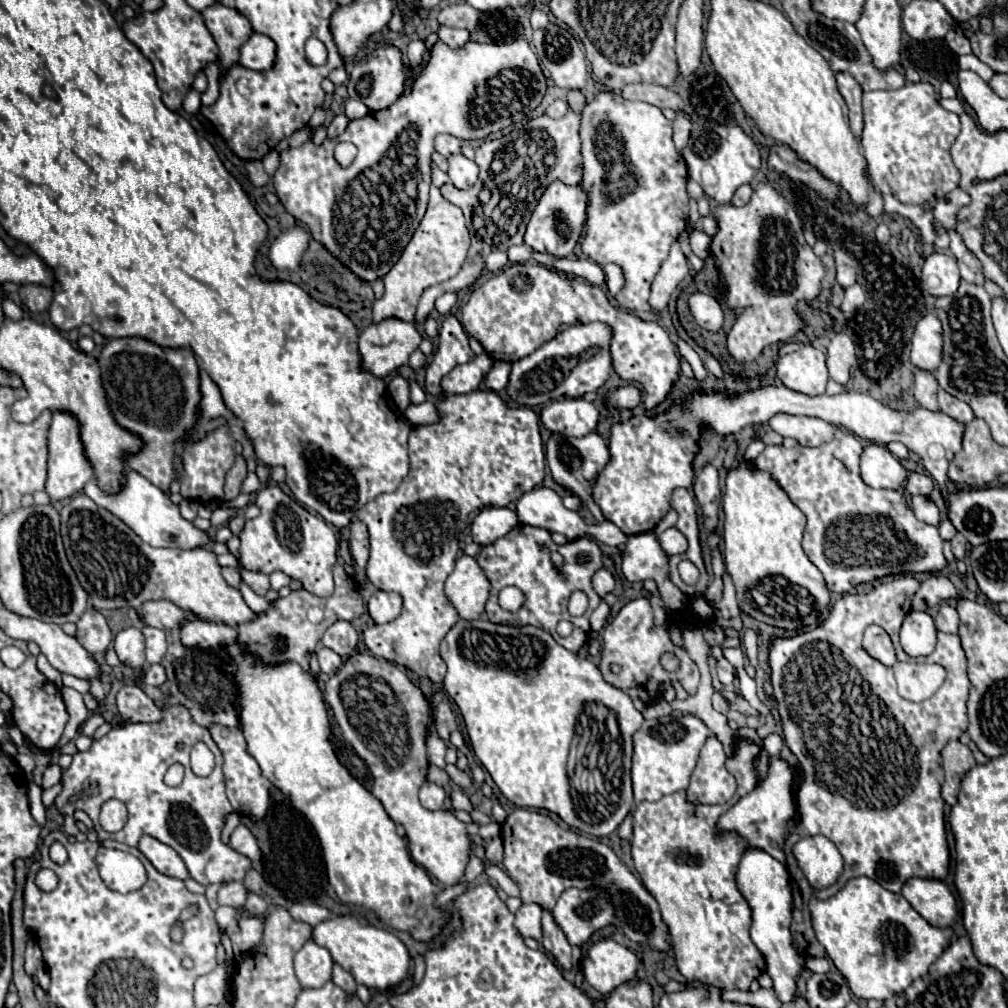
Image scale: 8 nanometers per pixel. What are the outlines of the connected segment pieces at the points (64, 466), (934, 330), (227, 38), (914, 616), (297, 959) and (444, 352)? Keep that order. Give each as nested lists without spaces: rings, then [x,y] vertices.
[[[52,412],[52,424],[48,432],[48,480],[46,492],[52,500],[64,500],[84,488],[84,484],[94,476],[94,468],[86,458],[84,444],[80,440],[80,424],[70,412]]]
[[[928,312],[922,316],[914,328],[912,336],[912,362],[918,368],[936,370],[942,356],[942,324],[940,320]]]
[[[220,2],[204,8],[202,16],[212,38],[220,48],[218,62],[224,70],[228,70],[238,62],[238,48],[252,34],[252,26],[246,16]]]
[[[912,610],[902,628],[900,644],[908,656],[928,656],[936,648],[936,626],[928,612]]]
[[[308,940],[294,956],[294,972],[302,988],[320,988],[332,976],[330,952]]]
[[[448,314],[440,328],[440,338],[438,338],[434,358],[426,366],[426,392],[430,394],[430,390],[442,390],[442,386],[440,386],[442,378],[452,368],[465,364],[473,357],[474,352],[468,346],[468,336],[466,336],[462,324],[452,314]]]

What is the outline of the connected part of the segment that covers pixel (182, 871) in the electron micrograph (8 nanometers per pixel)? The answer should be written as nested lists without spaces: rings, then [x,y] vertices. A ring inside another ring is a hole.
[[[152,836],[140,838],[138,850],[152,862],[152,866],[158,872],[164,872],[166,876],[180,878],[180,880],[188,878],[188,870],[184,866],[184,860],[178,856],[178,852],[166,844],[158,842],[156,838],[152,838]]]

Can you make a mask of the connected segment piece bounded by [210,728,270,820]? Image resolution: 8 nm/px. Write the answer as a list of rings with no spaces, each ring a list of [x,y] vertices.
[[[210,728],[214,742],[218,744],[218,748],[224,754],[224,776],[226,776],[226,794],[230,804],[234,806],[234,810],[242,816],[248,816],[252,820],[260,820],[264,818],[266,810],[268,810],[268,788],[270,788],[270,780],[262,776],[262,770],[258,766],[258,762],[250,756],[250,752],[246,750],[246,740],[240,728]]]

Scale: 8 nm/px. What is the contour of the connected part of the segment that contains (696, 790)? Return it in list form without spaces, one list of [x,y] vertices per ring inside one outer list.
[[[710,734],[700,750],[696,770],[686,788],[694,804],[726,804],[736,792],[734,776],[724,768],[726,752],[722,742]]]

